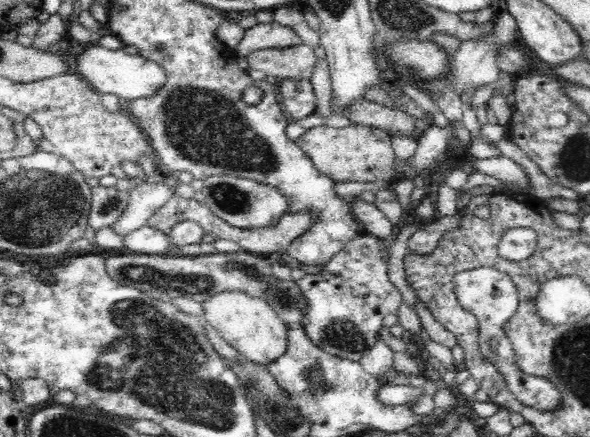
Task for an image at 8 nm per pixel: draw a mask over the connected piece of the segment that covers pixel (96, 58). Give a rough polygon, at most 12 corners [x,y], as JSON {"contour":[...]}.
{"contour":[[93,43],[79,75],[98,93],[134,101],[156,93],[155,61]]}

